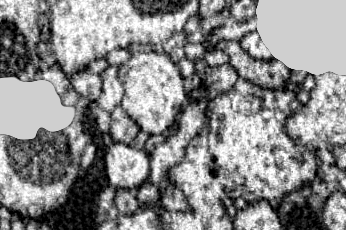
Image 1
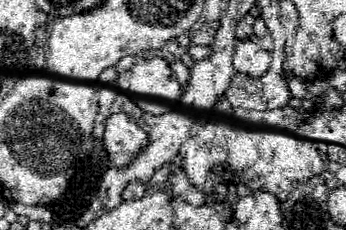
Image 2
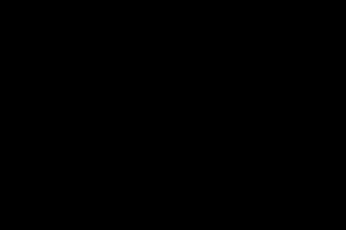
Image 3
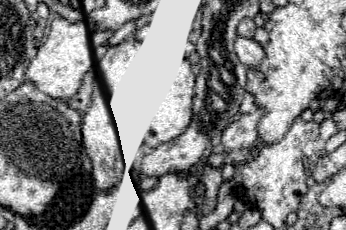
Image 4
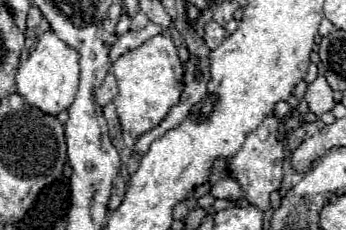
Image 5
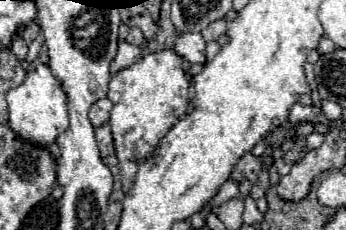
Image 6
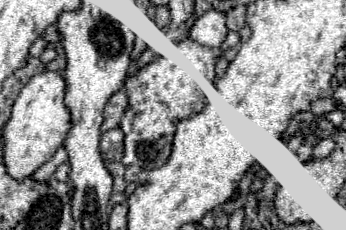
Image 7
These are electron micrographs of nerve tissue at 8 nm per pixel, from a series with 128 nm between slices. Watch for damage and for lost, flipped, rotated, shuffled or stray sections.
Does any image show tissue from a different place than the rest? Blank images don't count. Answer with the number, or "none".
none

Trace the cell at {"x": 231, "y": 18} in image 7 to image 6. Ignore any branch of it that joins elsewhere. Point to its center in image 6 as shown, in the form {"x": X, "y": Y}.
{"x": 217, "y": 29}

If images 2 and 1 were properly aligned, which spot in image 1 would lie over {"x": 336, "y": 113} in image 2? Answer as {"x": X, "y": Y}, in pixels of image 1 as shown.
{"x": 339, "y": 96}

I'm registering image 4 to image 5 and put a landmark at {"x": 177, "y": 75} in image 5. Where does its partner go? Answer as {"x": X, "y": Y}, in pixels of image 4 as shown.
{"x": 202, "y": 92}

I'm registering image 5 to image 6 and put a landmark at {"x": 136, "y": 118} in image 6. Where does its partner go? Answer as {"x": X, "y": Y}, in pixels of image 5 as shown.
{"x": 141, "y": 102}

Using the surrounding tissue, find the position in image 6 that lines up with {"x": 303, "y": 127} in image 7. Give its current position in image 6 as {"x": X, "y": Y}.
{"x": 276, "y": 139}

